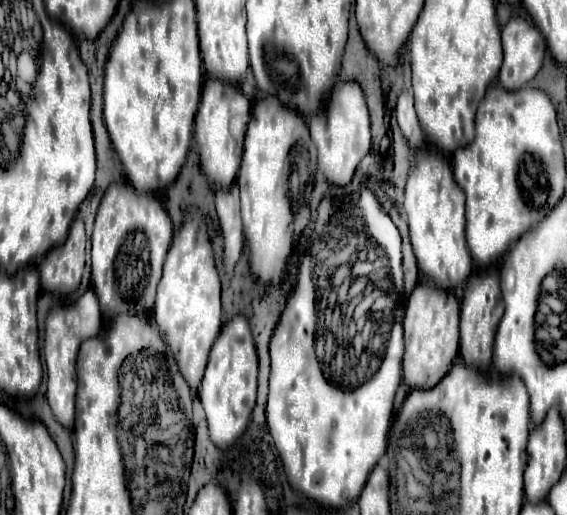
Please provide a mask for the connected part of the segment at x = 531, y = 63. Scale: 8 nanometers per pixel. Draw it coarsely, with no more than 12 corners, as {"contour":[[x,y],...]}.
{"contour":[[514,17],[502,29],[500,85],[524,87],[542,67],[546,43]]}

